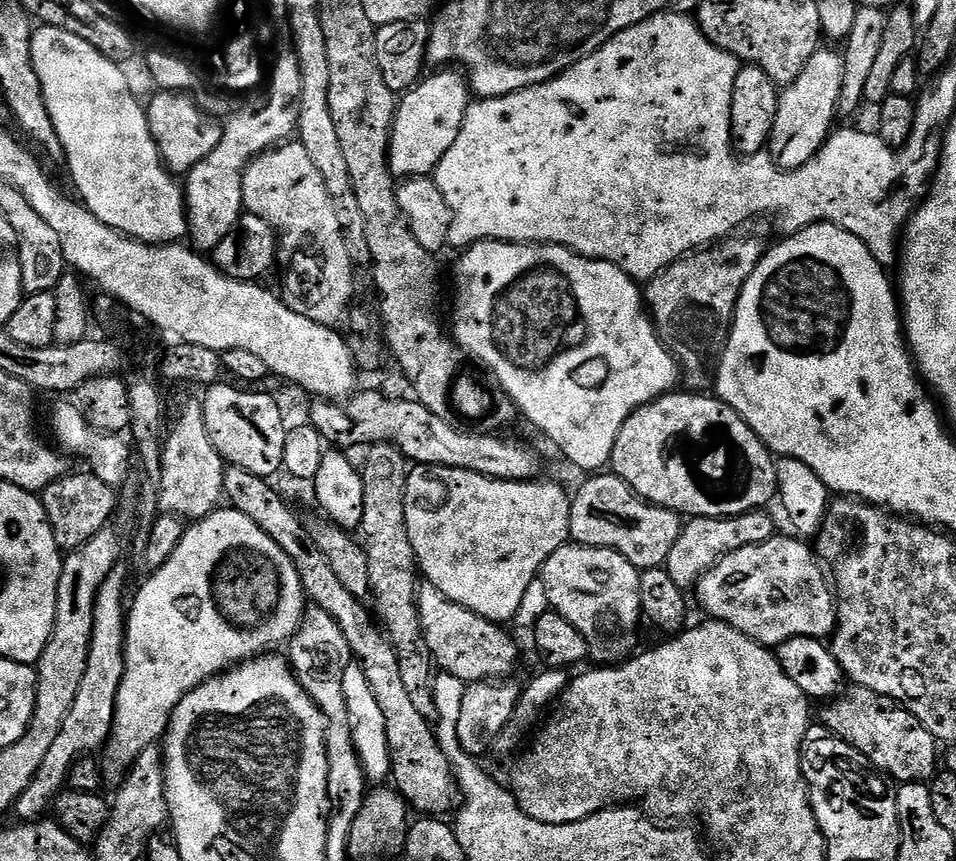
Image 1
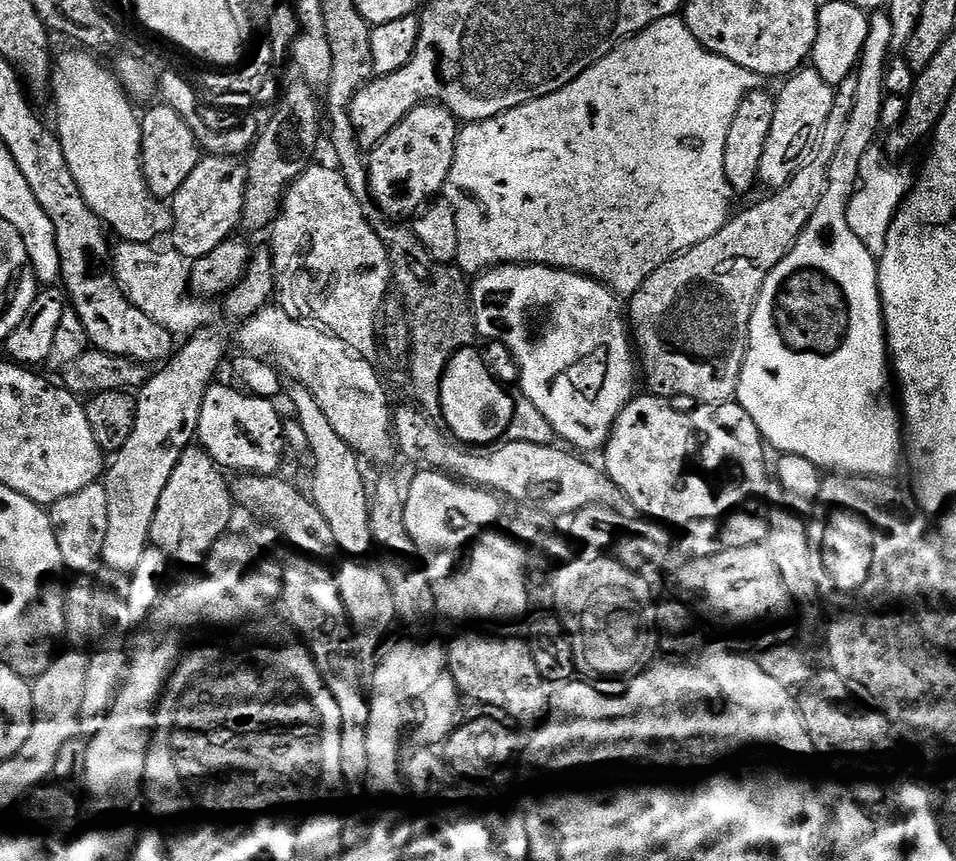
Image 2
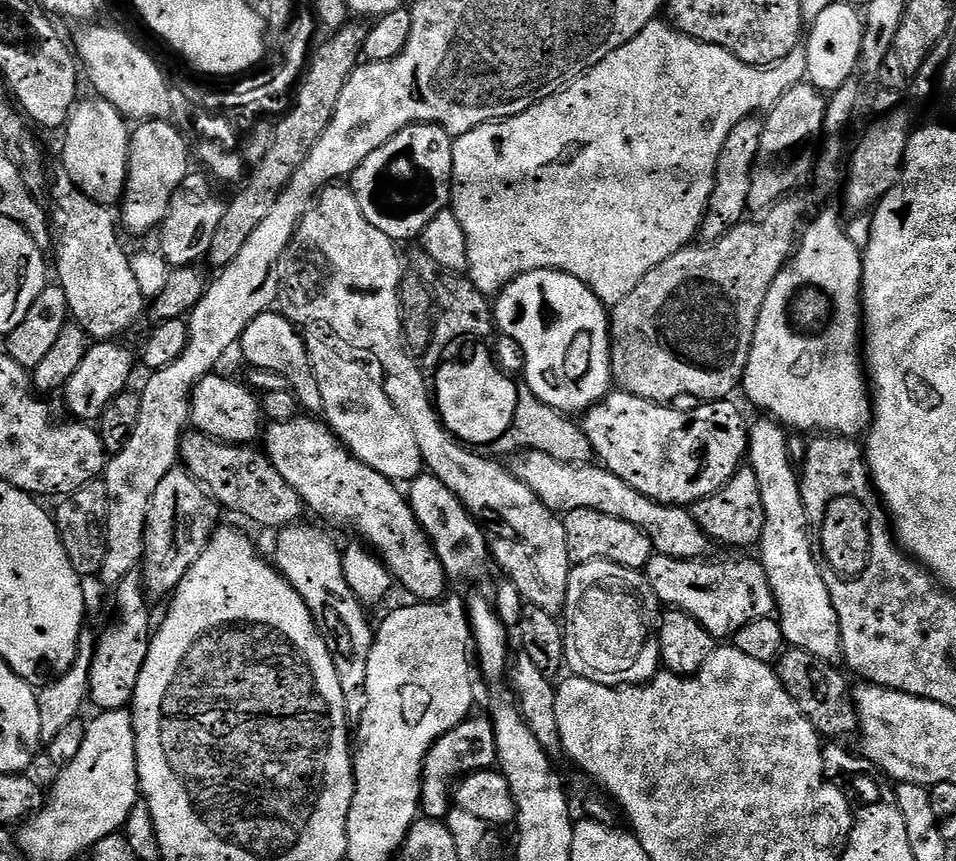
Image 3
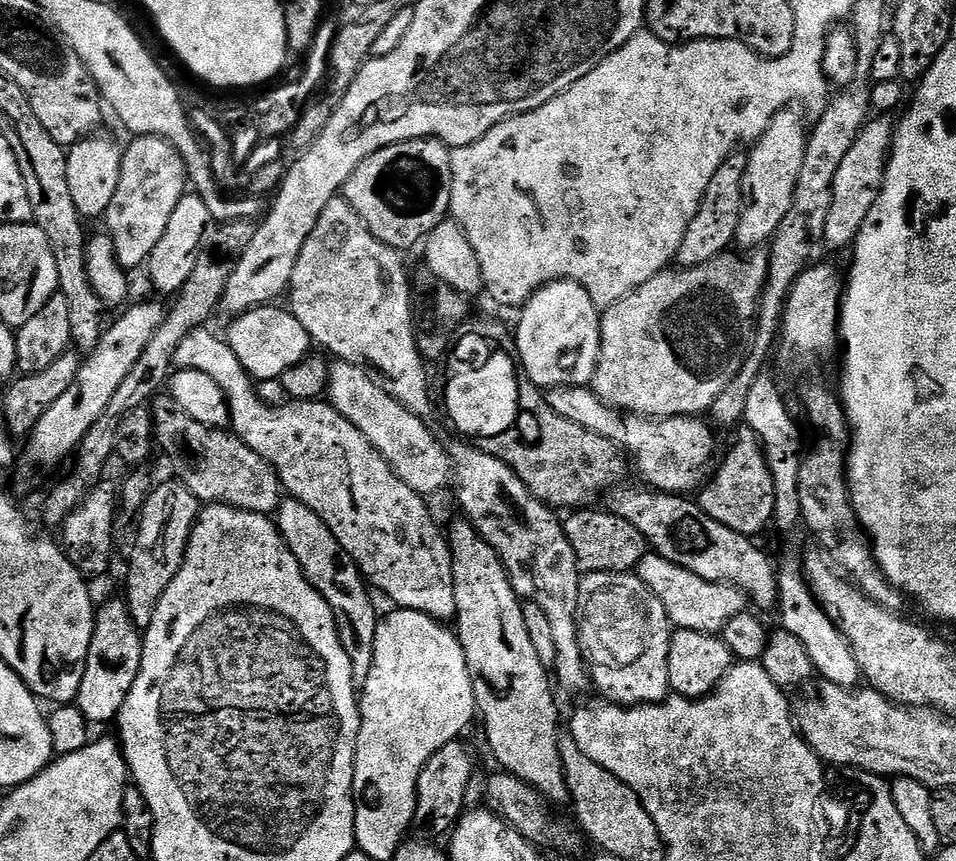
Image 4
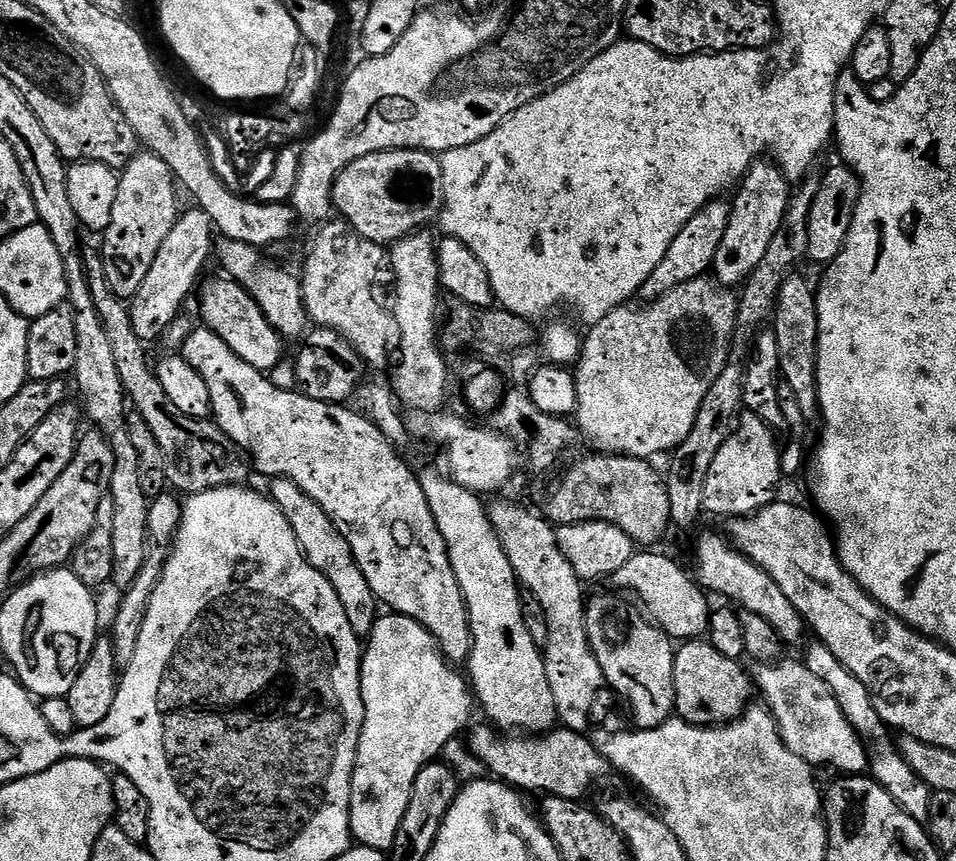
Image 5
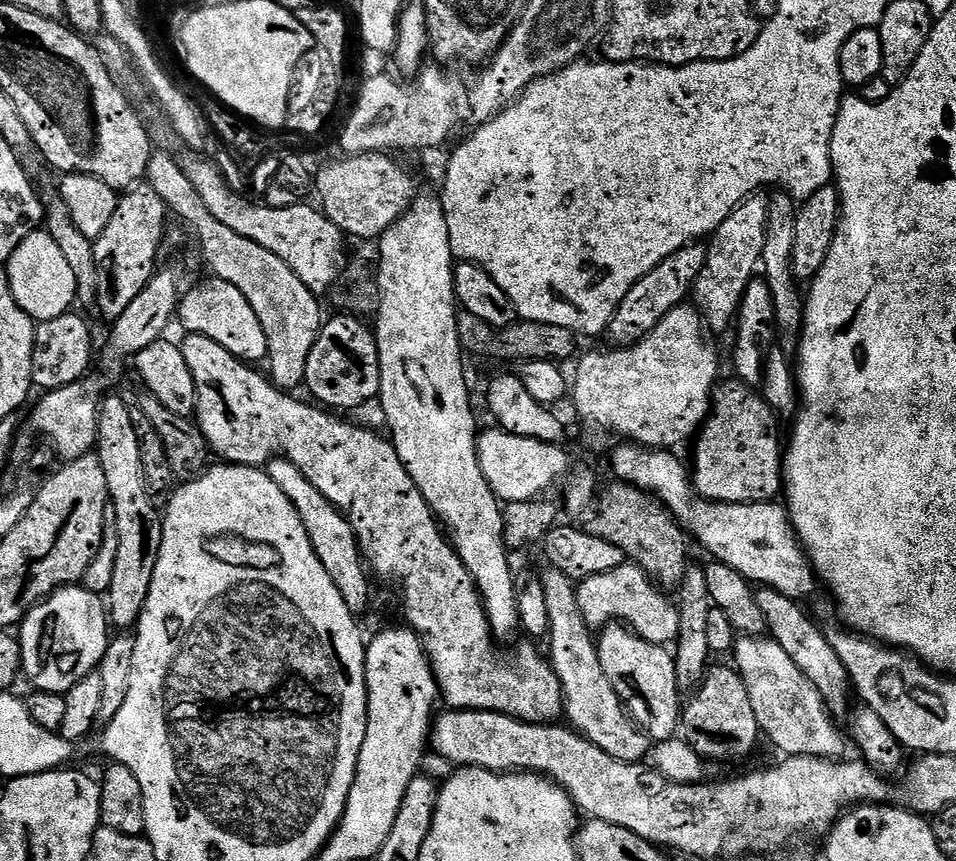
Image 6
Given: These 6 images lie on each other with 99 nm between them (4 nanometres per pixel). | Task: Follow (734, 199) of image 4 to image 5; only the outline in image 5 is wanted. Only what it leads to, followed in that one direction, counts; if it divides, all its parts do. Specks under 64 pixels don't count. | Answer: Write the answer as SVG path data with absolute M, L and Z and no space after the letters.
M717 198L702 206L702 210L698 210L698 214L694 214L694 218L690 218L690 222L682 226L678 238L670 242L666 258L662 258L658 266L654 266L654 274L646 278L646 282L640 287L639 295L645 301L651 302L662 298L662 294L674 290L674 286L682 282L696 280L699 276L708 276L712 272L712 263L718 254L718 246L722 246L722 238L726 235L726 226L730 226L731 213L731 203L727 199L724 201L724 198Z

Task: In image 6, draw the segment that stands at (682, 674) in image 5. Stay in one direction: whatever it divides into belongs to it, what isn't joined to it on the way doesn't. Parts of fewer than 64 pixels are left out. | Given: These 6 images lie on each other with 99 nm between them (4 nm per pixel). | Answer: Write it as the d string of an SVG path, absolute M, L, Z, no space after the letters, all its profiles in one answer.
M709 667L704 673L704 681L689 696L692 697L689 700L687 697L682 708L682 736L700 757L708 762L711 760L740 760L755 750L756 739L761 739L762 733L758 726L758 718L754 718L754 706L750 706L750 694L746 694L746 686L735 667Z

